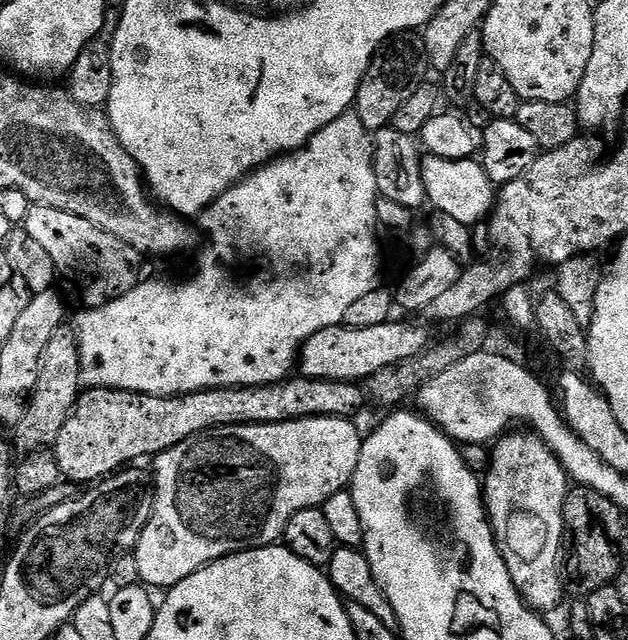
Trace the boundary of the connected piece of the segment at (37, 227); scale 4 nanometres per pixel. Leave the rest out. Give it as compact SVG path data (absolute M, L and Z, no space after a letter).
M33 203L22 227L48 252L50 259L54 259L57 274L80 288L81 306L85 310L100 308L126 295L142 280L142 255L137 249L122 243L122 239L110 235L102 227L78 215L70 215L70 211Z

